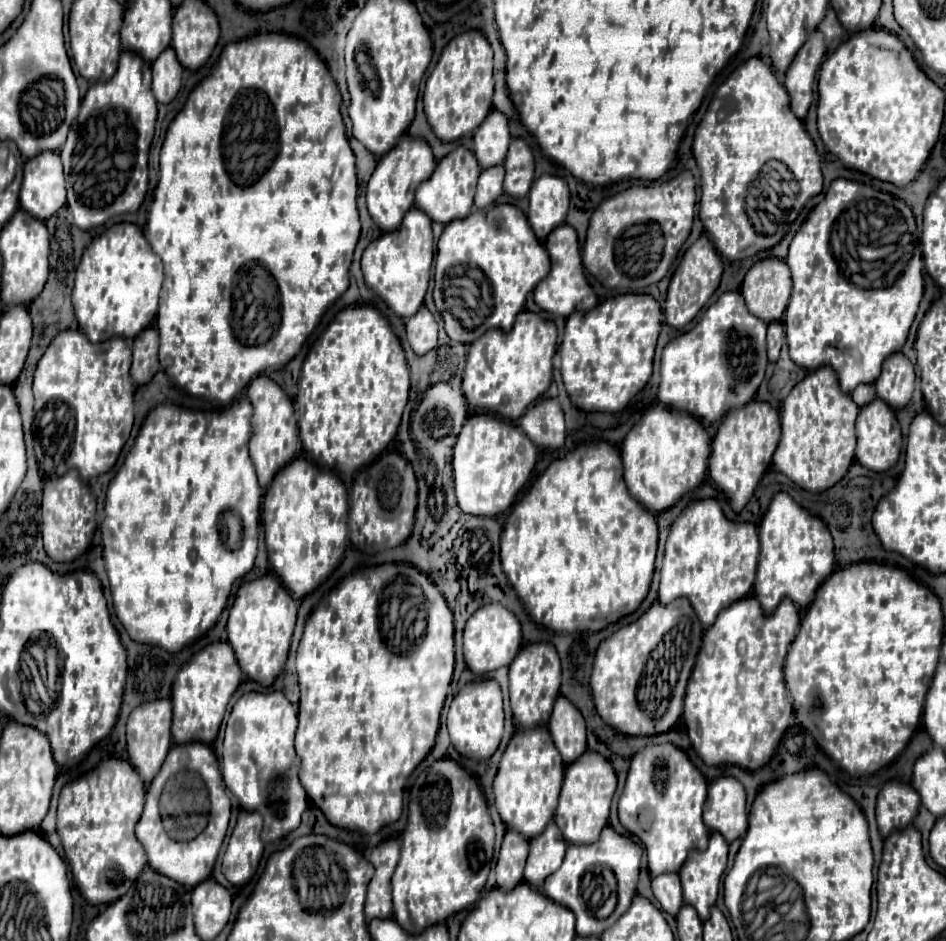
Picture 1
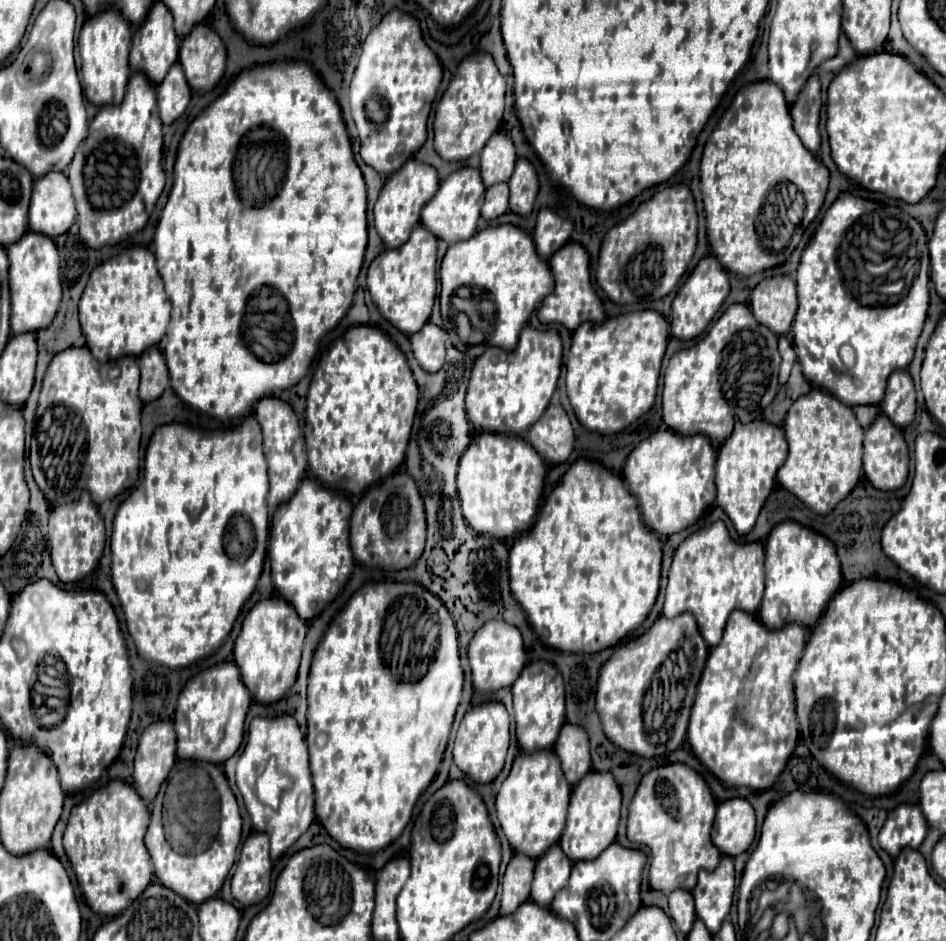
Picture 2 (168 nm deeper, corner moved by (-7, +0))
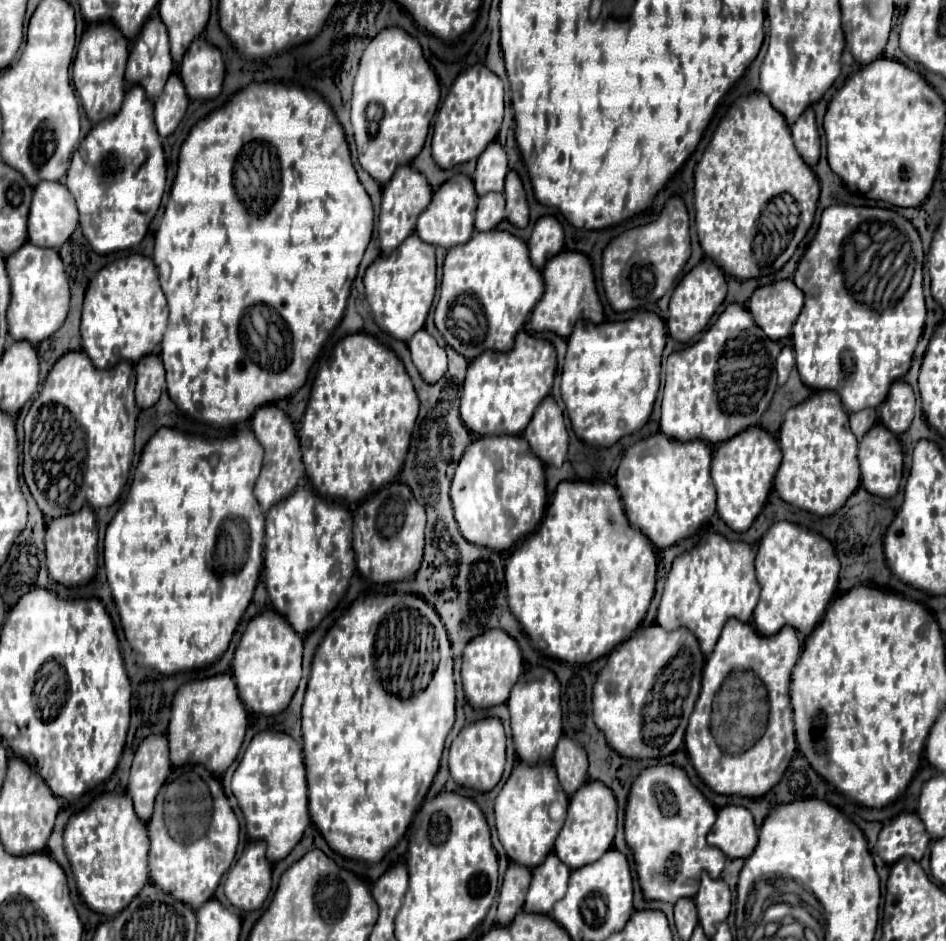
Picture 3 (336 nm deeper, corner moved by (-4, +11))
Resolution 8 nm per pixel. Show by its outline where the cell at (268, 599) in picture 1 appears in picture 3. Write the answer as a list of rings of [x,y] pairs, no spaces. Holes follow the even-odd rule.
[[[267,608],[265,612],[253,616],[235,648],[233,656],[233,676],[239,688],[239,696],[249,712],[273,716],[287,708],[299,680],[301,680],[301,654],[303,636],[293,630],[293,626],[275,612]]]

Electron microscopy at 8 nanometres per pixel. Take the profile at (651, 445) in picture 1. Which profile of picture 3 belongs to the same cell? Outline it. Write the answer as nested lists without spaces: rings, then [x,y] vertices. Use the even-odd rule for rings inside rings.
[[[653,434],[625,450],[615,482],[629,522],[657,548],[667,548],[705,526],[715,514],[715,488],[709,480],[712,449],[703,440],[677,442]]]

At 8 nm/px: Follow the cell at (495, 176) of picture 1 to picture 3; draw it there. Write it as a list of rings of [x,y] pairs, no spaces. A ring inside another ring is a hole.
[[[489,192],[479,198],[479,208],[475,216],[475,228],[485,232],[495,228],[505,218],[505,196],[503,192]]]

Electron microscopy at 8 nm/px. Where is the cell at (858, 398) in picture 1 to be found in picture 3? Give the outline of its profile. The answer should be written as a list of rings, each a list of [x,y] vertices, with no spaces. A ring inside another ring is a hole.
[[[867,408],[861,412],[851,412],[849,414],[849,422],[851,422],[851,430],[857,438],[861,438],[873,424],[879,422],[879,414],[875,408]]]

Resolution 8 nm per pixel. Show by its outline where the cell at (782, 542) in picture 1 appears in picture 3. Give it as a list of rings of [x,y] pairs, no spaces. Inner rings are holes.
[[[775,522],[757,546],[755,570],[761,584],[761,598],[753,612],[755,630],[763,636],[769,636],[777,634],[783,626],[793,626],[807,636],[821,622],[825,608],[835,596],[839,560],[833,544],[825,536],[801,524]]]

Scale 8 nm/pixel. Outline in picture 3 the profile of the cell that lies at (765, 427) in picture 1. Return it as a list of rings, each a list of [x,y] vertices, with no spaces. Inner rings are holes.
[[[761,426],[745,428],[733,436],[733,440],[725,440],[725,444],[717,446],[717,452],[713,452],[711,480],[717,490],[717,512],[731,530],[745,532],[761,512],[771,492],[773,476],[781,464],[781,458],[783,454],[779,442]]]

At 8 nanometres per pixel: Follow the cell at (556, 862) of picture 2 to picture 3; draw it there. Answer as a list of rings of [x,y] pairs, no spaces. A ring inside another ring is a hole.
[[[551,852],[537,868],[533,868],[533,880],[527,892],[525,910],[549,914],[553,904],[567,892],[569,868]]]

